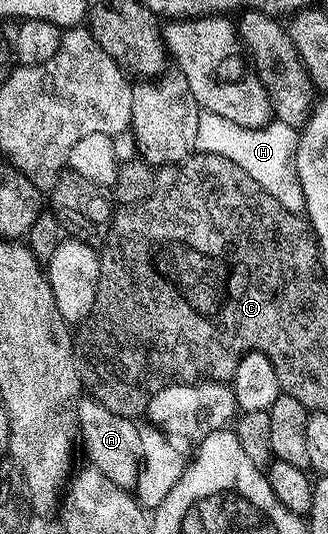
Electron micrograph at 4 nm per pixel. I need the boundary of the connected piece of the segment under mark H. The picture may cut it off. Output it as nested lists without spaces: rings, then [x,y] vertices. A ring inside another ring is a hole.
[[[201,109],[197,116],[194,147],[197,151],[220,154],[221,157],[236,162],[250,177],[260,183],[262,189],[268,190],[285,208],[291,209],[292,192],[296,194],[301,191],[293,158],[295,146],[298,144],[298,133],[295,125],[277,118],[262,128],[248,128],[239,126],[220,114]]]

